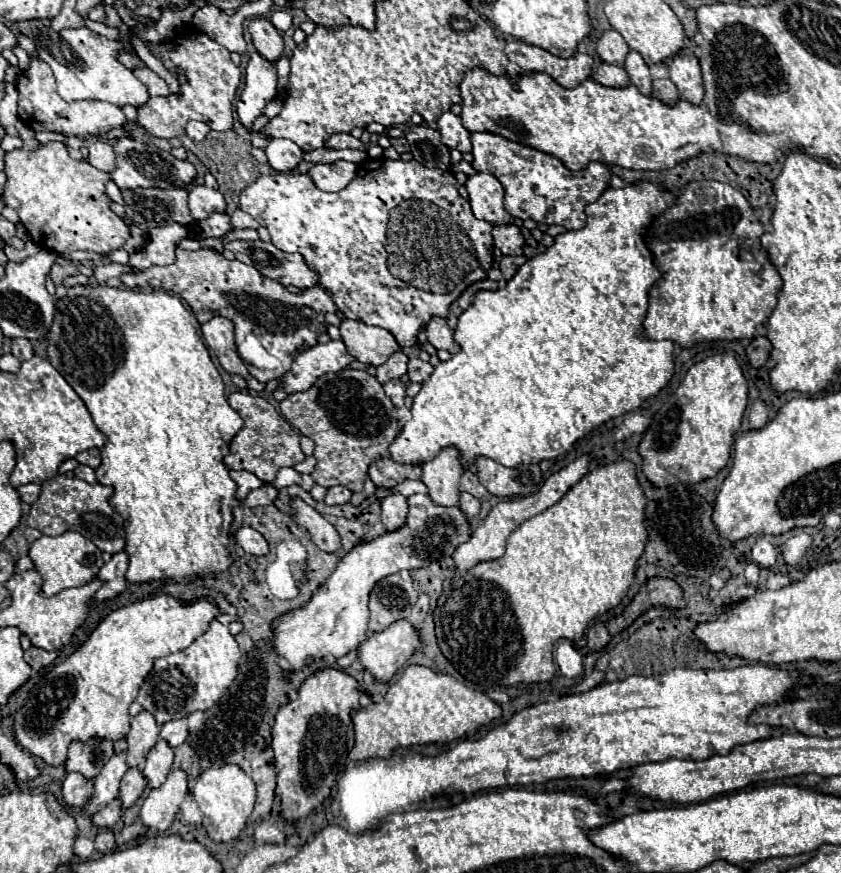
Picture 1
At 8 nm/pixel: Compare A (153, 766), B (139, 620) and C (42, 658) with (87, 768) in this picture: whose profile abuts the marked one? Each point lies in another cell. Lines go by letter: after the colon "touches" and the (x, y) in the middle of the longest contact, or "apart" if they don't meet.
A: apart
B: touches (84, 740)
C: apart

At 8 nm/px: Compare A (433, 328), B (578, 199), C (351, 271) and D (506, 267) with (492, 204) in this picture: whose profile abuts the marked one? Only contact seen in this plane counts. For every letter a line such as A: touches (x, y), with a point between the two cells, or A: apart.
A: apart
B: touches (502, 187)
C: touches (477, 217)
D: apart

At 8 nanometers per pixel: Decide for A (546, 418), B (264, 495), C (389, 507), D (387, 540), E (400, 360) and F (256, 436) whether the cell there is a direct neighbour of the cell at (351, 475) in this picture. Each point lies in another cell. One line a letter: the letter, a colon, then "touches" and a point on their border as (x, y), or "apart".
A: touches (392, 442)
B: apart
C: apart
D: apart
E: touches (378, 380)
F: touches (289, 422)

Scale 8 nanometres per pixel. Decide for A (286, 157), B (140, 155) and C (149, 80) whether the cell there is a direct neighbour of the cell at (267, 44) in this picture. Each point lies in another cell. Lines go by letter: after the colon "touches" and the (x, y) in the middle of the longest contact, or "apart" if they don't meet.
A: apart
B: apart
C: apart

